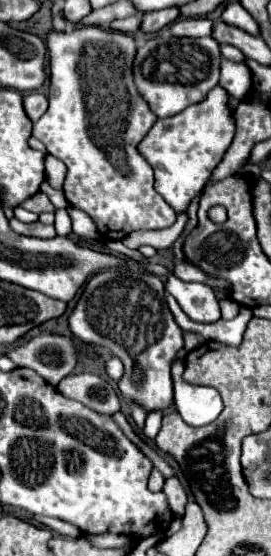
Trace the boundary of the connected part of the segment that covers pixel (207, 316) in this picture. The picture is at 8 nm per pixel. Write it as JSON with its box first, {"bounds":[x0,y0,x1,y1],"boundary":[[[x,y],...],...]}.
{"bounds":[165,276,221,324],"boundary":[[[169,276],[165,288],[175,296],[181,310],[193,322],[211,324],[221,318],[219,300],[215,298],[213,290],[207,288],[207,284],[189,284],[189,282],[181,282],[175,276]]]}

